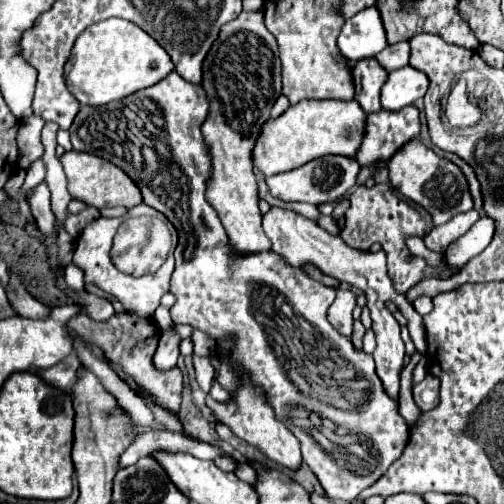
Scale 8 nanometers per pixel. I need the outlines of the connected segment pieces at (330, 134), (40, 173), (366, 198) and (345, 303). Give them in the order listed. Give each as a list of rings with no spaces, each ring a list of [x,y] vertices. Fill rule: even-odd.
[[[302,100],[296,106],[290,106],[284,116],[268,120],[260,140],[256,140],[256,152],[252,152],[254,166],[258,166],[268,178],[292,168],[300,168],[306,162],[328,154],[356,158],[364,128],[366,114],[356,100]]]
[[[38,158],[38,160],[28,168],[28,176],[26,176],[26,182],[24,182],[22,194],[26,194],[28,188],[34,188],[36,184],[44,182],[44,178],[46,178],[46,166],[44,166],[44,160]]]
[[[376,184],[372,188],[358,186],[354,192],[350,192],[344,198],[350,200],[350,208],[346,210],[346,226],[340,234],[342,240],[358,250],[368,250],[372,242],[380,242],[388,258],[388,274],[394,286],[398,288],[398,292],[404,294],[412,284],[420,282],[424,278],[424,270],[428,268],[428,264],[422,256],[410,254],[410,250],[406,248],[406,238],[426,236],[426,222],[422,214],[408,202],[400,200],[388,184]]]
[[[338,290],[338,296],[334,300],[334,304],[330,306],[328,310],[328,320],[330,324],[342,334],[342,336],[352,336],[352,324],[354,324],[354,318],[352,318],[352,310],[356,306],[356,300],[354,300],[354,294],[348,292],[348,294],[342,294]]]

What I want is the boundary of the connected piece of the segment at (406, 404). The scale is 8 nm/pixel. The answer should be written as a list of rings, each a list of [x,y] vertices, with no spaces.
[[[415,351],[414,354],[410,357],[408,365],[403,369],[402,372],[402,386],[400,386],[400,408],[398,408],[398,412],[400,412],[400,416],[408,422],[408,426],[412,428],[416,422],[418,422],[418,418],[420,418],[420,410],[416,408],[416,402],[412,400],[412,373],[420,359],[423,357],[423,354]]]

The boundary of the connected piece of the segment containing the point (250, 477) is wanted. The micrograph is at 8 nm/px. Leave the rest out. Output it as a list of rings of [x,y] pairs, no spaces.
[[[236,460],[236,470],[234,470],[234,474],[236,474],[240,480],[248,482],[248,484],[254,484],[254,482],[256,482],[256,472],[254,472],[254,468],[252,468],[248,462],[238,462],[238,460]]]

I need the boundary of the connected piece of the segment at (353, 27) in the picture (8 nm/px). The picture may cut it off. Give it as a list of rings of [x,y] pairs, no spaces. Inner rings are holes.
[[[364,8],[346,20],[338,38],[338,48],[348,60],[372,58],[388,46],[378,8]]]

